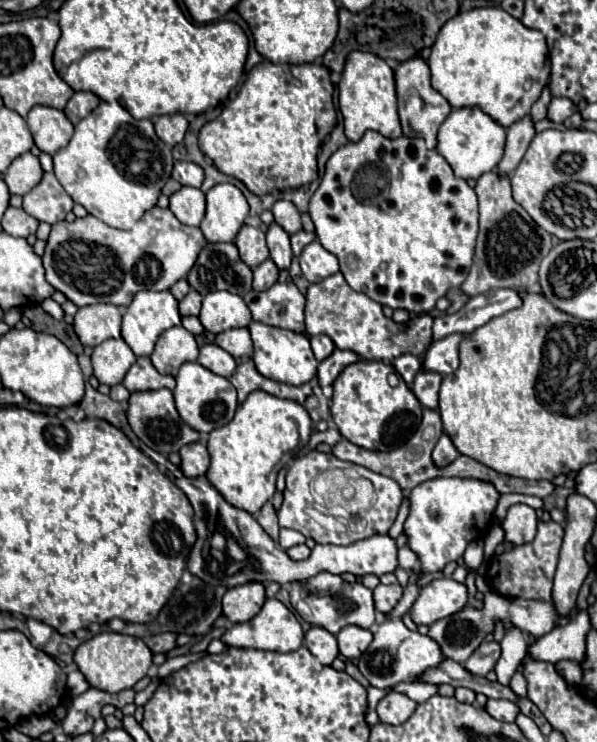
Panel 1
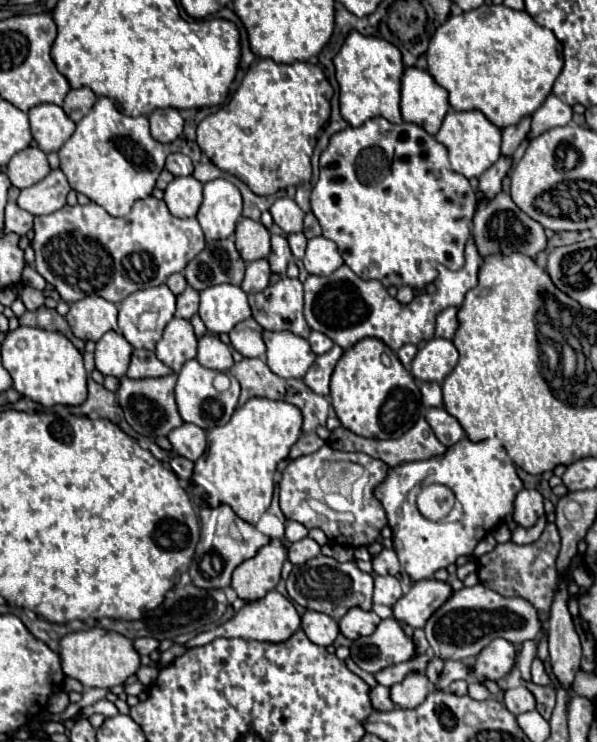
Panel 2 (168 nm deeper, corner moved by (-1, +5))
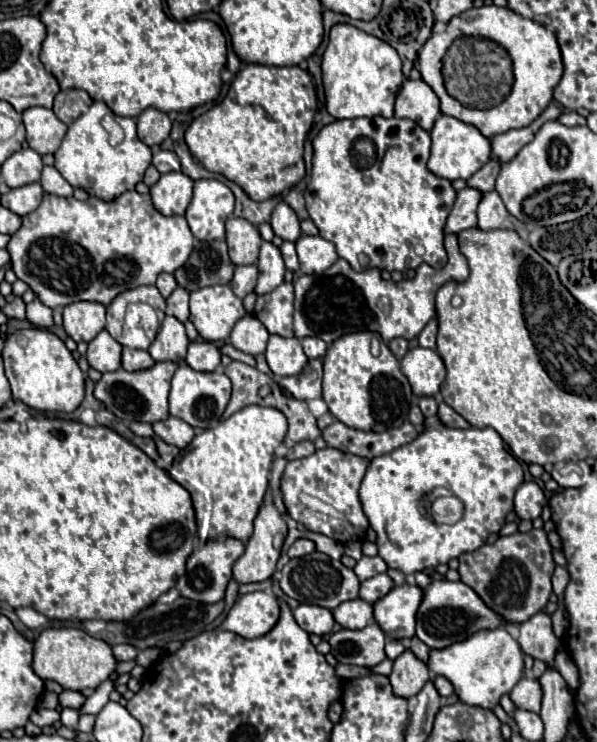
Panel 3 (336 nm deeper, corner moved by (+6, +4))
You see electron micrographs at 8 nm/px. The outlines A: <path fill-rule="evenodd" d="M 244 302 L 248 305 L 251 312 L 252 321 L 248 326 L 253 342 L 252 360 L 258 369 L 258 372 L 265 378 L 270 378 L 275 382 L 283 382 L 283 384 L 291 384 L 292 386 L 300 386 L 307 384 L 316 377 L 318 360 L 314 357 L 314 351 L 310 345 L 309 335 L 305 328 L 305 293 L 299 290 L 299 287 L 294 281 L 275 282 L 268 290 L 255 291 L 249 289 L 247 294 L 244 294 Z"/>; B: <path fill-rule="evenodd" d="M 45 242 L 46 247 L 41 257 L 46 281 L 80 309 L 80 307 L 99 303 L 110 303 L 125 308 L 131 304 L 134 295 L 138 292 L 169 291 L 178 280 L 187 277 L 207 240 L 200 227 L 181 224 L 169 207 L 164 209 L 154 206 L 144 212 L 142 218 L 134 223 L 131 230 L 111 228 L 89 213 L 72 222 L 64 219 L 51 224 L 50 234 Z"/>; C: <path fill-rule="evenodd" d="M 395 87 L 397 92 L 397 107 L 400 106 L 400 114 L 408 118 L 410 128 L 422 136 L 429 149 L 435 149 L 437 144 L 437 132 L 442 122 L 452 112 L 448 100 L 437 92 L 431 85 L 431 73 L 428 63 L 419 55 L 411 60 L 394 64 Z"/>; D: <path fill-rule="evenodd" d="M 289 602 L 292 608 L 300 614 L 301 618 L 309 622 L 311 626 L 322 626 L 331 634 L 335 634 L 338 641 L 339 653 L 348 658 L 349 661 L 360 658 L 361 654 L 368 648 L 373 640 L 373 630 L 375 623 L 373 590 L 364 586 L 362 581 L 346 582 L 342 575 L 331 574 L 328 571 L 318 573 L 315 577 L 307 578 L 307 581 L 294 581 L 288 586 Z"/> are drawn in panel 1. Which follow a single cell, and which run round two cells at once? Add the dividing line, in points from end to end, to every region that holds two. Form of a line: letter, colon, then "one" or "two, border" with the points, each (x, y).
A: two, border (252, 321), (260, 321), (274, 327), (291, 329), (306, 335)
B: one
C: one
D: two, border (371, 629), (348, 624), (344, 625), (335, 634)

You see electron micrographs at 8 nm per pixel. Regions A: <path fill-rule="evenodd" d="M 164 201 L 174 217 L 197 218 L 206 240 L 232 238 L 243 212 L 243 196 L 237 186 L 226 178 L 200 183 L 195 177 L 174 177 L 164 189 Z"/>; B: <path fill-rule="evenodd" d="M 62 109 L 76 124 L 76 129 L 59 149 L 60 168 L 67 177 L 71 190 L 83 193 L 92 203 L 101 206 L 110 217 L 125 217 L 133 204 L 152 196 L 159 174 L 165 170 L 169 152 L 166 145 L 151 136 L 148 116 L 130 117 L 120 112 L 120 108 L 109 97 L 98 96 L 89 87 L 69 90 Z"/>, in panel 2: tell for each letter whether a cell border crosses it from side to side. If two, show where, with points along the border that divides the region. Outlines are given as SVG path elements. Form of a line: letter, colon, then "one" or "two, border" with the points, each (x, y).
A: two, border (204, 184), (202, 187), (202, 202), (196, 217)
B: two, border (98, 96), (90, 109), (75, 123)

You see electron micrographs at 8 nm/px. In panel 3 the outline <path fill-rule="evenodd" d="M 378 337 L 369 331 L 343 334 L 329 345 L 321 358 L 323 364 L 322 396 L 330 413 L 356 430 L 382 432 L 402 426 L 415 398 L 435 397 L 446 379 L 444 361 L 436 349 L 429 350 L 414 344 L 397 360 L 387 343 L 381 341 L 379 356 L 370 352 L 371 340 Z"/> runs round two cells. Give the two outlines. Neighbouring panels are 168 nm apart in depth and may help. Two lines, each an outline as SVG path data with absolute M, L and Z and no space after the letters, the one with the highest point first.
M369 331L343 334L329 345L321 358L323 364L322 396L330 413L356 430L382 432L402 426L415 398L400 363L387 343L381 341L379 356L370 352L371 340L378 337Z
M414 344L399 361L402 373L410 383L414 398L435 397L446 379L444 361L436 349Z

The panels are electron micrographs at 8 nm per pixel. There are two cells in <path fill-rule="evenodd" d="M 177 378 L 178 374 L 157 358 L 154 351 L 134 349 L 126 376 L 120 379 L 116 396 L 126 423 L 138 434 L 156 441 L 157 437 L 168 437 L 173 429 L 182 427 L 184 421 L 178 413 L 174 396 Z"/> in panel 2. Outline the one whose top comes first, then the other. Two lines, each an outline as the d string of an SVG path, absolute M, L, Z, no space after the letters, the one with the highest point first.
M134 349L131 354L130 365L126 377L134 380L165 377L173 373L172 369L167 367L154 351L145 349Z
M173 372L165 377L148 378L141 380L121 377L120 387L116 392L119 406L123 409L124 419L138 434L145 435L156 441L157 437L168 437L173 429L182 427L184 424L178 407L175 404L174 389L178 374Z

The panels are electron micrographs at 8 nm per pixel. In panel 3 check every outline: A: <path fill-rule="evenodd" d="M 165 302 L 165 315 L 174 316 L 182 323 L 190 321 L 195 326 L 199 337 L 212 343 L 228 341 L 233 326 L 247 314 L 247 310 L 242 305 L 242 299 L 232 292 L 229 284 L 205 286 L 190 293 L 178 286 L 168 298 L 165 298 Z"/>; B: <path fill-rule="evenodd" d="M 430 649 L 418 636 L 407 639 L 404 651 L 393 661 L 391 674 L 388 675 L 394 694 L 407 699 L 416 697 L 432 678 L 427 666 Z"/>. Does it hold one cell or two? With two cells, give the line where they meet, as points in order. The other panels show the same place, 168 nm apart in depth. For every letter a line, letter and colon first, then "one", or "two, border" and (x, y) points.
A: two, border (189, 293), (188, 307), (189, 320)
B: two, border (406, 645), (419, 659), (426, 663)

